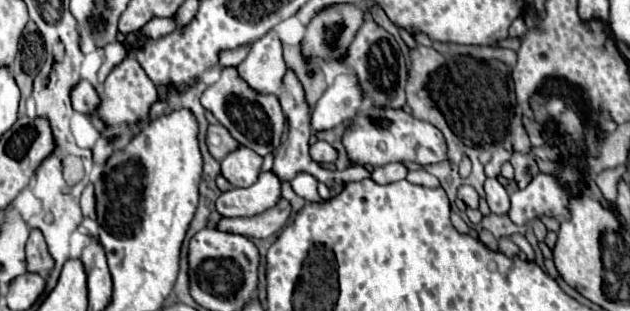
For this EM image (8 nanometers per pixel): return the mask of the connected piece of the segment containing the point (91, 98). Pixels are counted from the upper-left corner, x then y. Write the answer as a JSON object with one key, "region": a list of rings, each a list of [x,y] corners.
{"region":[[[81,79],[77,87],[73,87],[71,91],[71,103],[73,103],[73,109],[79,113],[93,113],[95,107],[99,105],[99,95],[89,81]]]}

